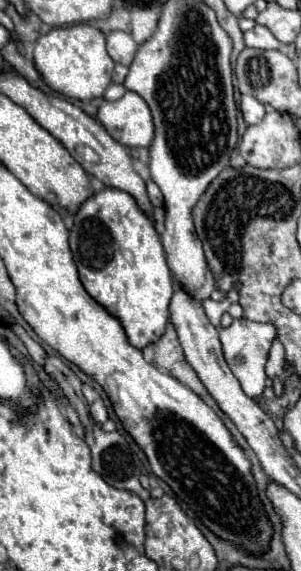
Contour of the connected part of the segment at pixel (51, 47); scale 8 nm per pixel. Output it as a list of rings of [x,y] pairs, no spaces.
[[[86,23],[58,27],[42,35],[34,47],[34,67],[48,87],[78,101],[104,97],[104,91],[110,85],[114,73],[114,61],[106,53],[106,35]]]

